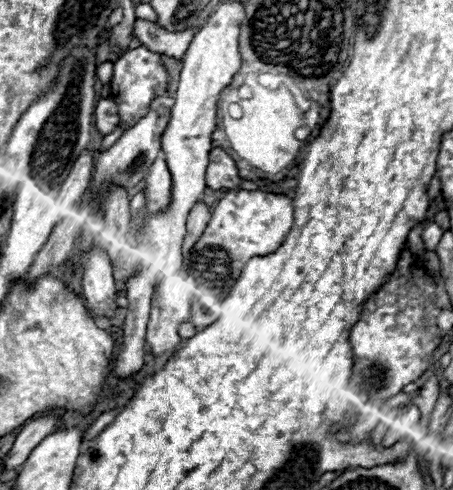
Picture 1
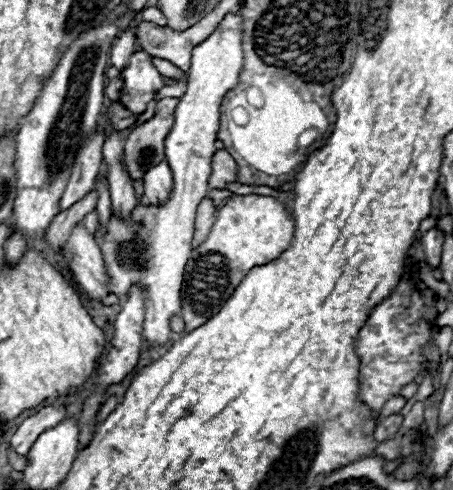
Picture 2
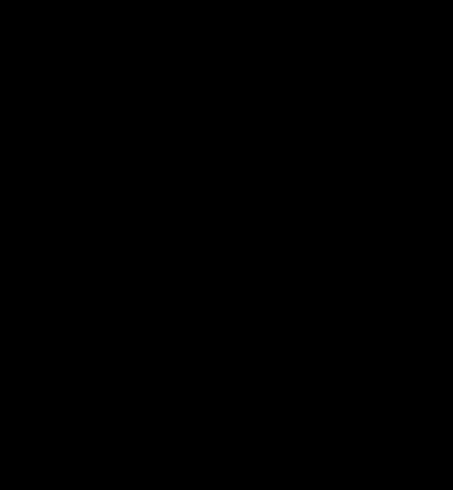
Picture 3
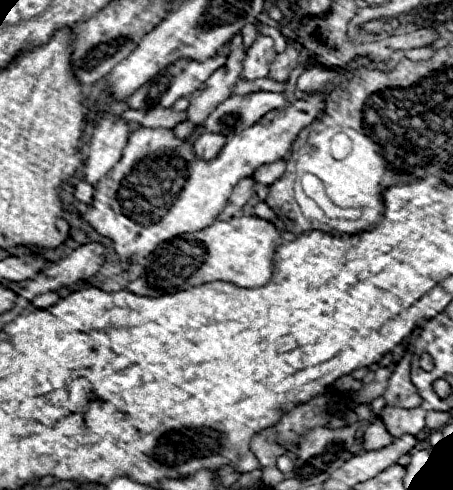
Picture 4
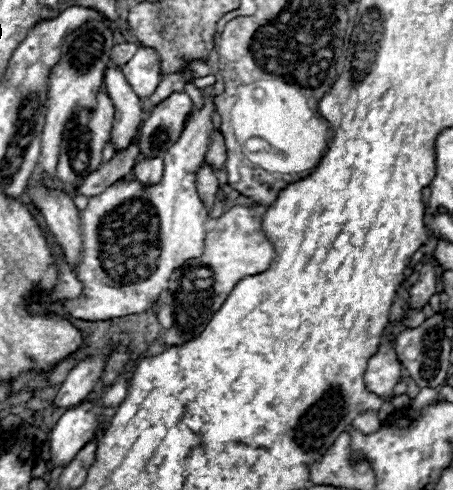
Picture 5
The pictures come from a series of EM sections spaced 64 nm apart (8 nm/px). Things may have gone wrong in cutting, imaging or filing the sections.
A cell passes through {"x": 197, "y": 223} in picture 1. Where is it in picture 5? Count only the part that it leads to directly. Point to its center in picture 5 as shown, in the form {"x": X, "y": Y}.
{"x": 207, "y": 185}

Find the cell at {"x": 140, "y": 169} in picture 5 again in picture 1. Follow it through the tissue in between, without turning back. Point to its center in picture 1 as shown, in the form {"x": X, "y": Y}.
{"x": 159, "y": 182}

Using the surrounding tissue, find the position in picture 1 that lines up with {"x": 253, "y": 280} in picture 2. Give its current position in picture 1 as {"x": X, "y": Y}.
{"x": 248, "y": 277}

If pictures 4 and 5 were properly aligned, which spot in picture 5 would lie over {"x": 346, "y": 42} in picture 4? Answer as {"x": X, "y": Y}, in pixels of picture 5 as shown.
{"x": 200, "y": 11}

